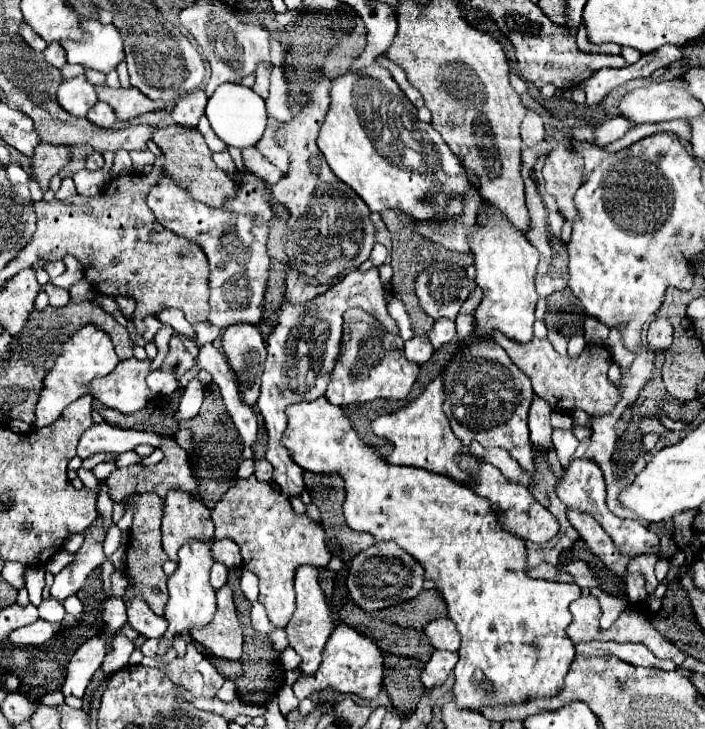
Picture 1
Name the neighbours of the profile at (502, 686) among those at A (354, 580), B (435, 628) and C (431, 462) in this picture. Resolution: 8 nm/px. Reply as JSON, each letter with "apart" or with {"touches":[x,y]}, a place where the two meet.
{"A":{"touches":[406,552]},"B":{"touches":[457,631]},"C":{"touches":[424,468]}}

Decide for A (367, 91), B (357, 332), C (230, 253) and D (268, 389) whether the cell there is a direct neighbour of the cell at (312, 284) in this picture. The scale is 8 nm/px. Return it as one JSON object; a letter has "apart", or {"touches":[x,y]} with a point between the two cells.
{"A":{"touches":[326,159]},"B":"apart","C":{"touches":[271,193]},"D":{"touches":[324,291]}}

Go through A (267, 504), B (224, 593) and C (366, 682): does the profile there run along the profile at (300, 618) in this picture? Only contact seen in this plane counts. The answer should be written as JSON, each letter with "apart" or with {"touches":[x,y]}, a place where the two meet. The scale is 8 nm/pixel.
{"A":{"touches":[295,590]},"B":"apart","C":{"touches":[321,654]}}

